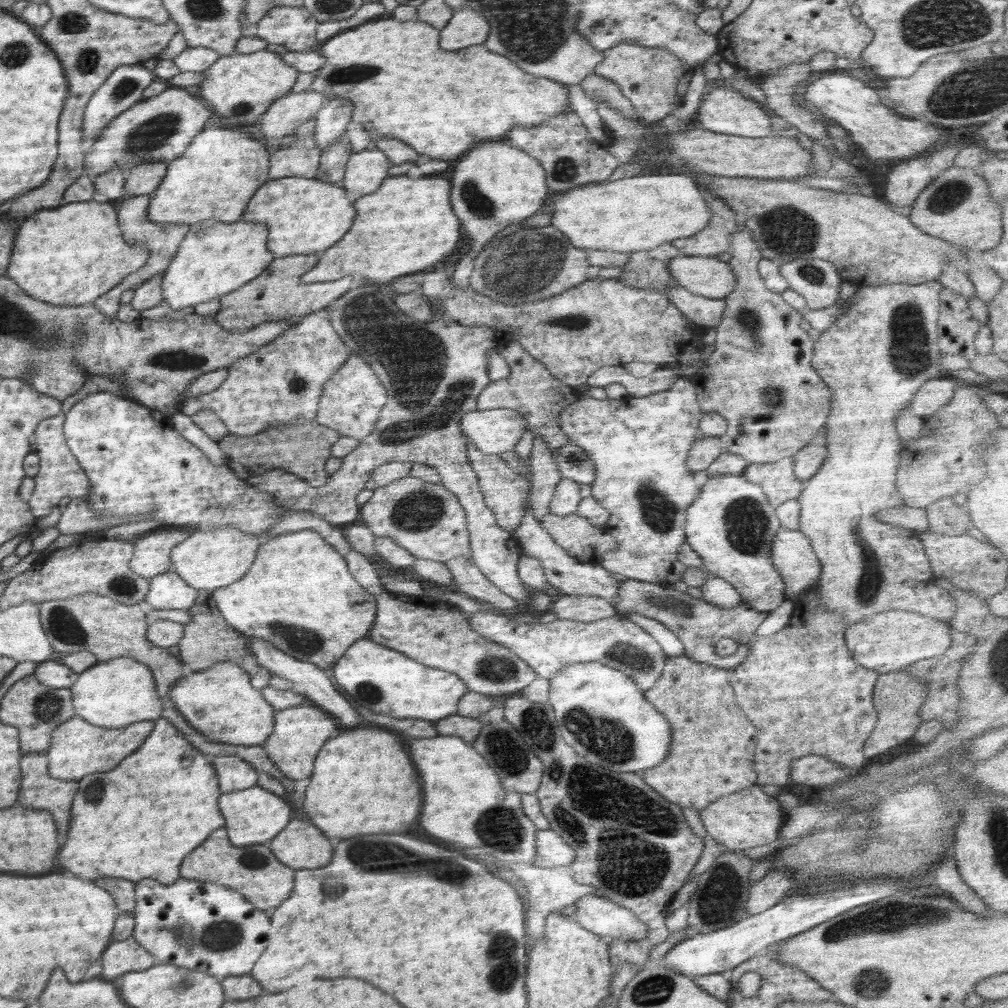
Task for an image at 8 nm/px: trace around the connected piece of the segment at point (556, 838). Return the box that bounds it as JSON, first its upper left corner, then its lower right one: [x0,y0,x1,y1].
[534,829,576,868]

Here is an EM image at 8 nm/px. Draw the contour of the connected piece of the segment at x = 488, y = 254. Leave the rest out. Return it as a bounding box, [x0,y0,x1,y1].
[470,225,590,305]

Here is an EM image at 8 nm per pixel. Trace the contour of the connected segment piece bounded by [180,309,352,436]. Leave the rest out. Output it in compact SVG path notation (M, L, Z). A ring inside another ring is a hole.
M324 309L304 315L286 332L228 367L226 380L215 391L186 400L180 412L192 417L208 407L232 435L254 435L275 424L310 422L316 417L323 386L350 358L351 348L340 339Z

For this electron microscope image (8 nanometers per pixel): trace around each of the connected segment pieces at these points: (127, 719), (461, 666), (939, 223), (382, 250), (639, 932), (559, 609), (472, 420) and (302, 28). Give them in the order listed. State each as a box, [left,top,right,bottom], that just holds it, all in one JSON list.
[[69,657,164,728],[264,509,536,698],[909,166,1002,254],[301,176,460,284],[571,896,648,942],[552,595,616,623],[460,408,528,456],[256,7,318,51]]

